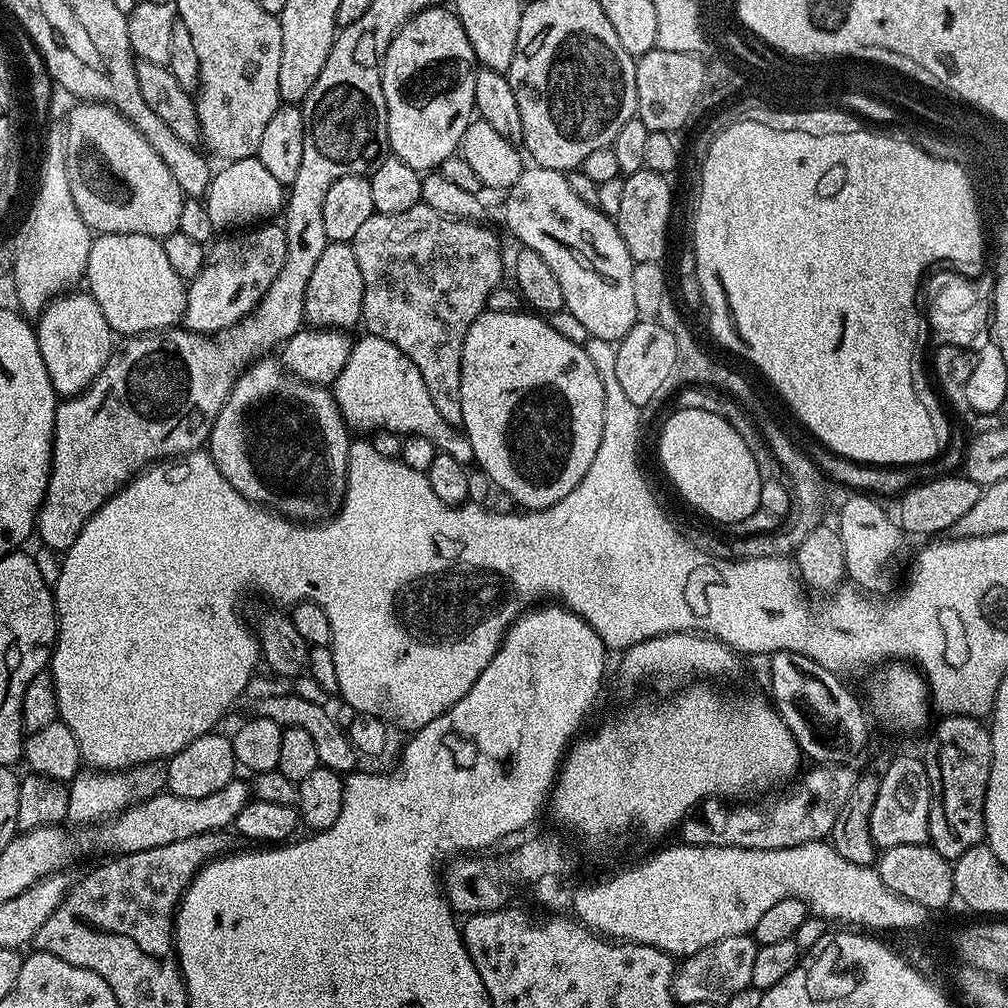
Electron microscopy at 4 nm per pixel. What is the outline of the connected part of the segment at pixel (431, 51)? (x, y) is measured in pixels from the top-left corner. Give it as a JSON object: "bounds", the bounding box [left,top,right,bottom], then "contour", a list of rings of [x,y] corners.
{"bounds":[380,8,476,174],"contour":[[[427,8],[413,20],[404,23],[390,42],[380,69],[382,94],[386,98],[388,111],[388,148],[391,155],[406,162],[406,166],[415,168],[421,174],[439,169],[440,164],[446,162],[446,158],[457,155],[462,134],[466,134],[468,125],[472,123],[476,106],[476,55],[455,11],[448,9],[447,12],[446,8]]]}

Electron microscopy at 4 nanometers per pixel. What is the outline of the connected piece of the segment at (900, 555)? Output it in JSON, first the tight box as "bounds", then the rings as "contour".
{"bounds":[838,494,908,594],"contour":[[[852,494],[840,508],[838,527],[842,538],[842,550],[846,550],[847,579],[865,594],[888,592],[900,576],[900,563],[908,552],[906,533],[894,525],[884,513],[884,504],[868,494]]]}

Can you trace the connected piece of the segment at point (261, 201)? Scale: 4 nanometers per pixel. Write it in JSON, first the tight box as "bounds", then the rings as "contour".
{"bounds":[204,156,286,232],"contour":[[[248,156],[246,159],[229,161],[222,167],[211,177],[204,197],[213,231],[226,232],[256,226],[271,221],[283,211],[286,203],[285,185],[271,177],[270,170],[262,166],[259,157]]]}

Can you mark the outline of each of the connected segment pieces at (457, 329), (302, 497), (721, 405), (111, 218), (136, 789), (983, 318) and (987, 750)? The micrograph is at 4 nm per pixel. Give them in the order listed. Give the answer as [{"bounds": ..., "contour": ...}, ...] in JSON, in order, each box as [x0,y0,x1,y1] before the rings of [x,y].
[{"bounds":[350,203,506,426],"contour":[[[418,203],[410,210],[406,210],[402,214],[390,214],[382,216],[373,214],[370,218],[366,218],[365,224],[359,228],[358,234],[354,234],[354,238],[350,241],[354,250],[354,258],[358,262],[358,270],[362,270],[362,286],[364,287],[364,297],[362,298],[362,324],[371,335],[386,338],[386,342],[394,342],[394,346],[398,346],[398,350],[402,350],[402,354],[406,354],[406,358],[410,358],[410,362],[414,362],[414,366],[418,366],[418,374],[422,374],[422,382],[426,382],[426,390],[430,390],[430,398],[434,401],[434,407],[438,410],[438,414],[442,414],[442,418],[446,418],[446,422],[453,426],[462,425],[462,366],[460,359],[462,358],[462,346],[464,345],[464,335],[470,330],[470,326],[480,317],[480,313],[485,311],[488,306],[488,299],[494,289],[501,287],[503,276],[506,276],[506,260],[504,264],[504,256],[500,253],[500,240],[485,225],[480,222],[471,220],[454,220],[450,216],[438,214],[438,210],[430,210],[425,204]]]},{"bounds":[206,358,350,522],"contour":[[[261,358],[255,364],[249,364],[243,374],[234,382],[222,410],[216,416],[212,432],[208,435],[206,451],[218,466],[222,478],[226,478],[226,482],[230,482],[230,486],[234,486],[234,490],[238,490],[238,494],[242,494],[253,504],[263,504],[265,508],[278,512],[281,516],[287,516],[293,522],[312,522],[317,518],[331,518],[340,511],[340,505],[344,502],[346,478],[348,477],[349,443],[350,429],[344,423],[344,416],[338,410],[336,399],[332,397],[332,393],[327,387],[319,384],[307,384],[305,380],[300,380],[297,376],[291,376],[289,372],[285,372],[275,359]]]},{"bounds":[674,386,794,536],"contour":[[[691,386],[685,387],[677,396],[680,397],[674,402],[676,408],[710,410],[710,414],[718,414],[722,418],[726,418],[726,422],[730,422],[730,426],[734,426],[734,430],[738,430],[738,434],[742,434],[742,442],[746,442],[746,446],[750,446],[750,454],[754,454],[754,458],[760,463],[760,475],[763,479],[760,481],[758,510],[754,510],[754,514],[750,514],[750,518],[731,525],[730,532],[733,532],[736,536],[760,536],[763,532],[774,531],[787,518],[788,511],[791,510],[792,504],[794,505],[794,496],[785,481],[783,484],[778,477],[772,476],[776,472],[776,467],[778,467],[777,461],[769,451],[763,437],[757,431],[752,417],[737,401],[716,390],[705,390],[700,386]]]},{"bounds":[64,102,184,238],"contour":[[[76,102],[68,112],[64,155],[68,161],[70,198],[93,233],[146,234],[163,238],[180,231],[184,191],[174,182],[166,162],[116,108]]]},{"bounds":[68,762,165,825],"contour":[[[156,762],[118,772],[82,770],[68,784],[68,797],[70,798],[68,820],[71,823],[91,825],[105,818],[115,817],[125,808],[129,808],[132,804],[139,804],[141,800],[148,800],[156,793],[165,791],[165,788],[165,773],[161,765]]]},{"bounds":[926,273,995,352],"contour":[[[980,273],[977,277],[960,274],[941,275],[932,282],[933,301],[926,305],[926,328],[930,330],[933,345],[962,347],[977,352],[992,341],[991,299],[995,292],[995,275]]]},{"bounds":[924,716,992,862],"contour":[[[945,716],[924,744],[924,769],[930,782],[928,838],[934,850],[950,862],[970,846],[985,843],[984,803],[992,769],[992,734],[974,716]]]}]

